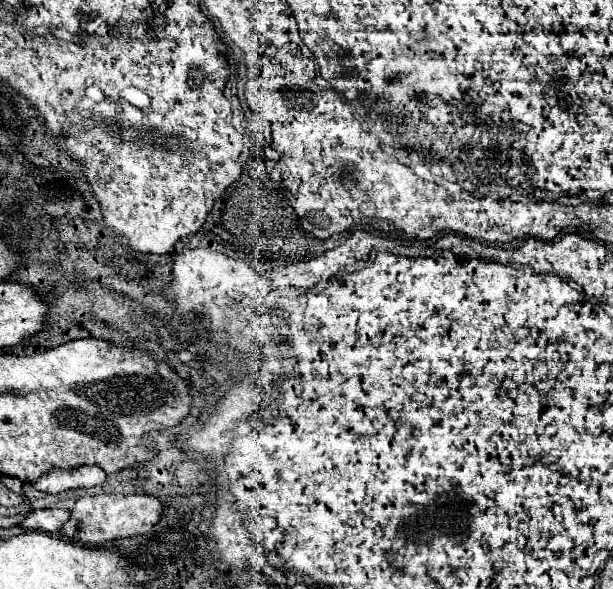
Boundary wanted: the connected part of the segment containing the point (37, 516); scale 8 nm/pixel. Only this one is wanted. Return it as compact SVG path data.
M38 509L28 513L18 525L24 531L44 531L44 533L56 533L66 521L70 511L66 509Z

